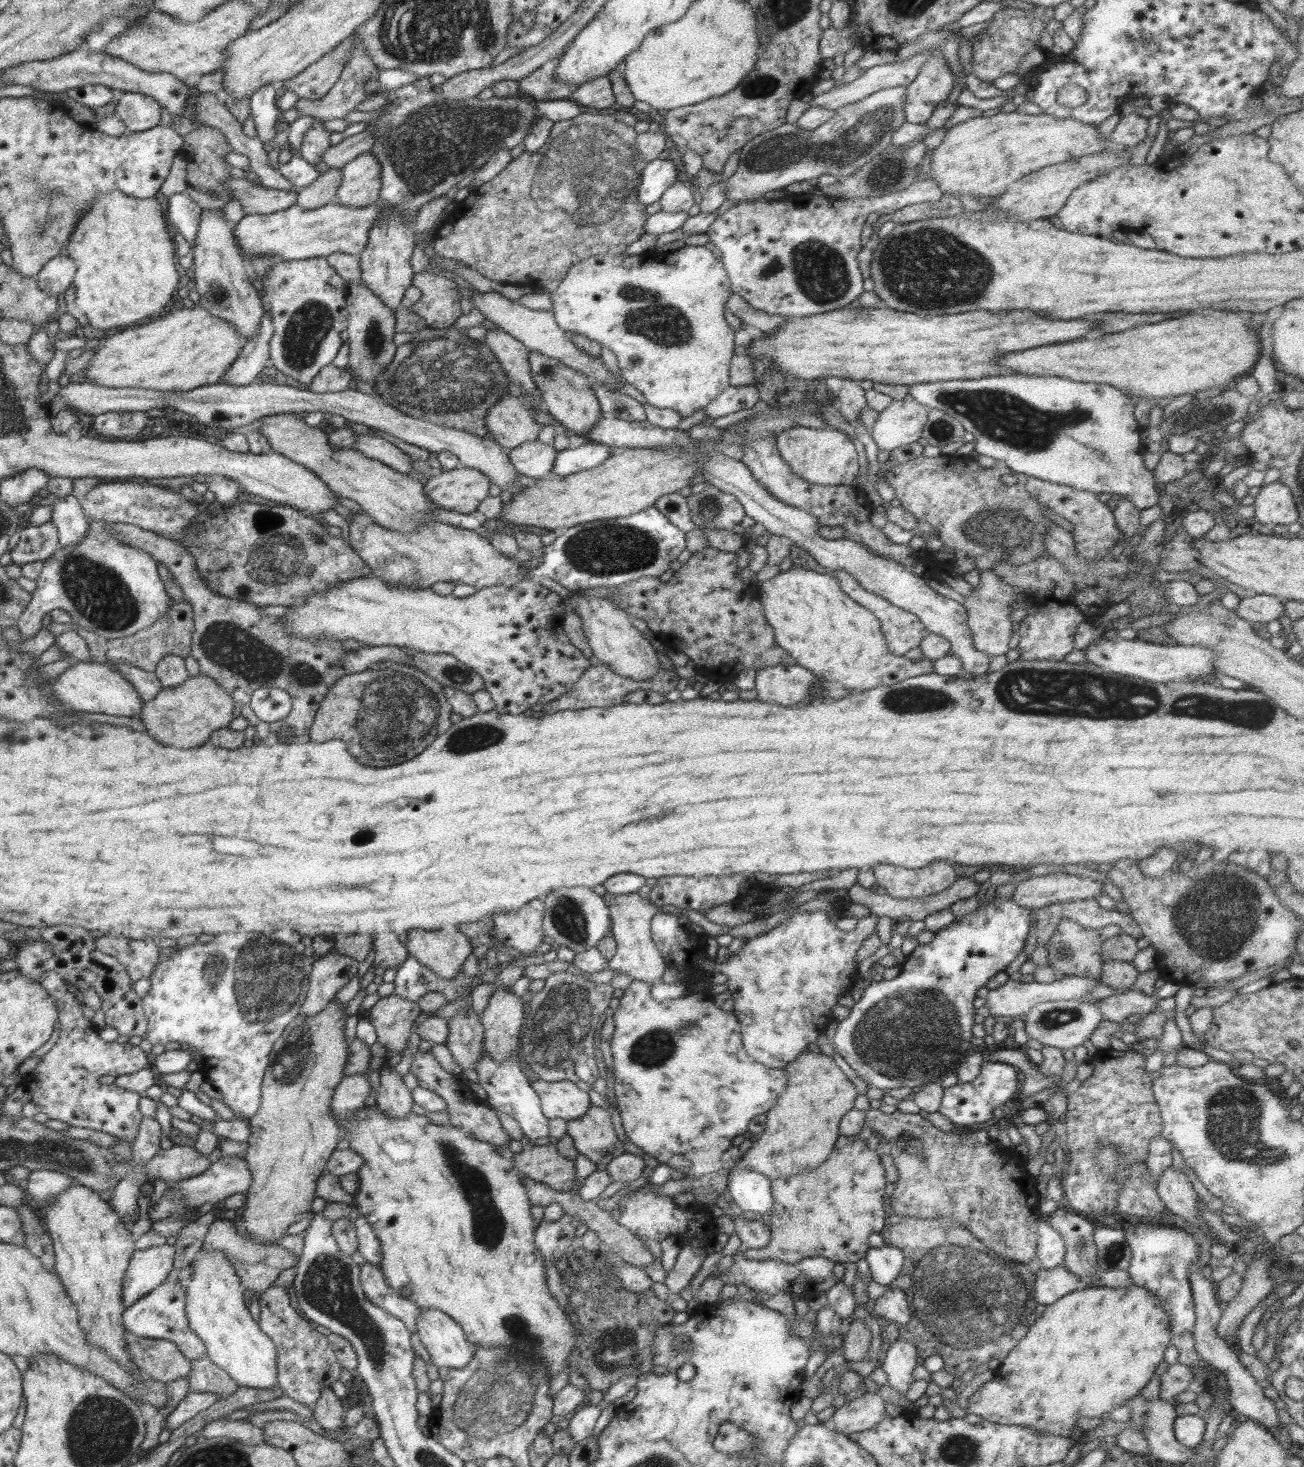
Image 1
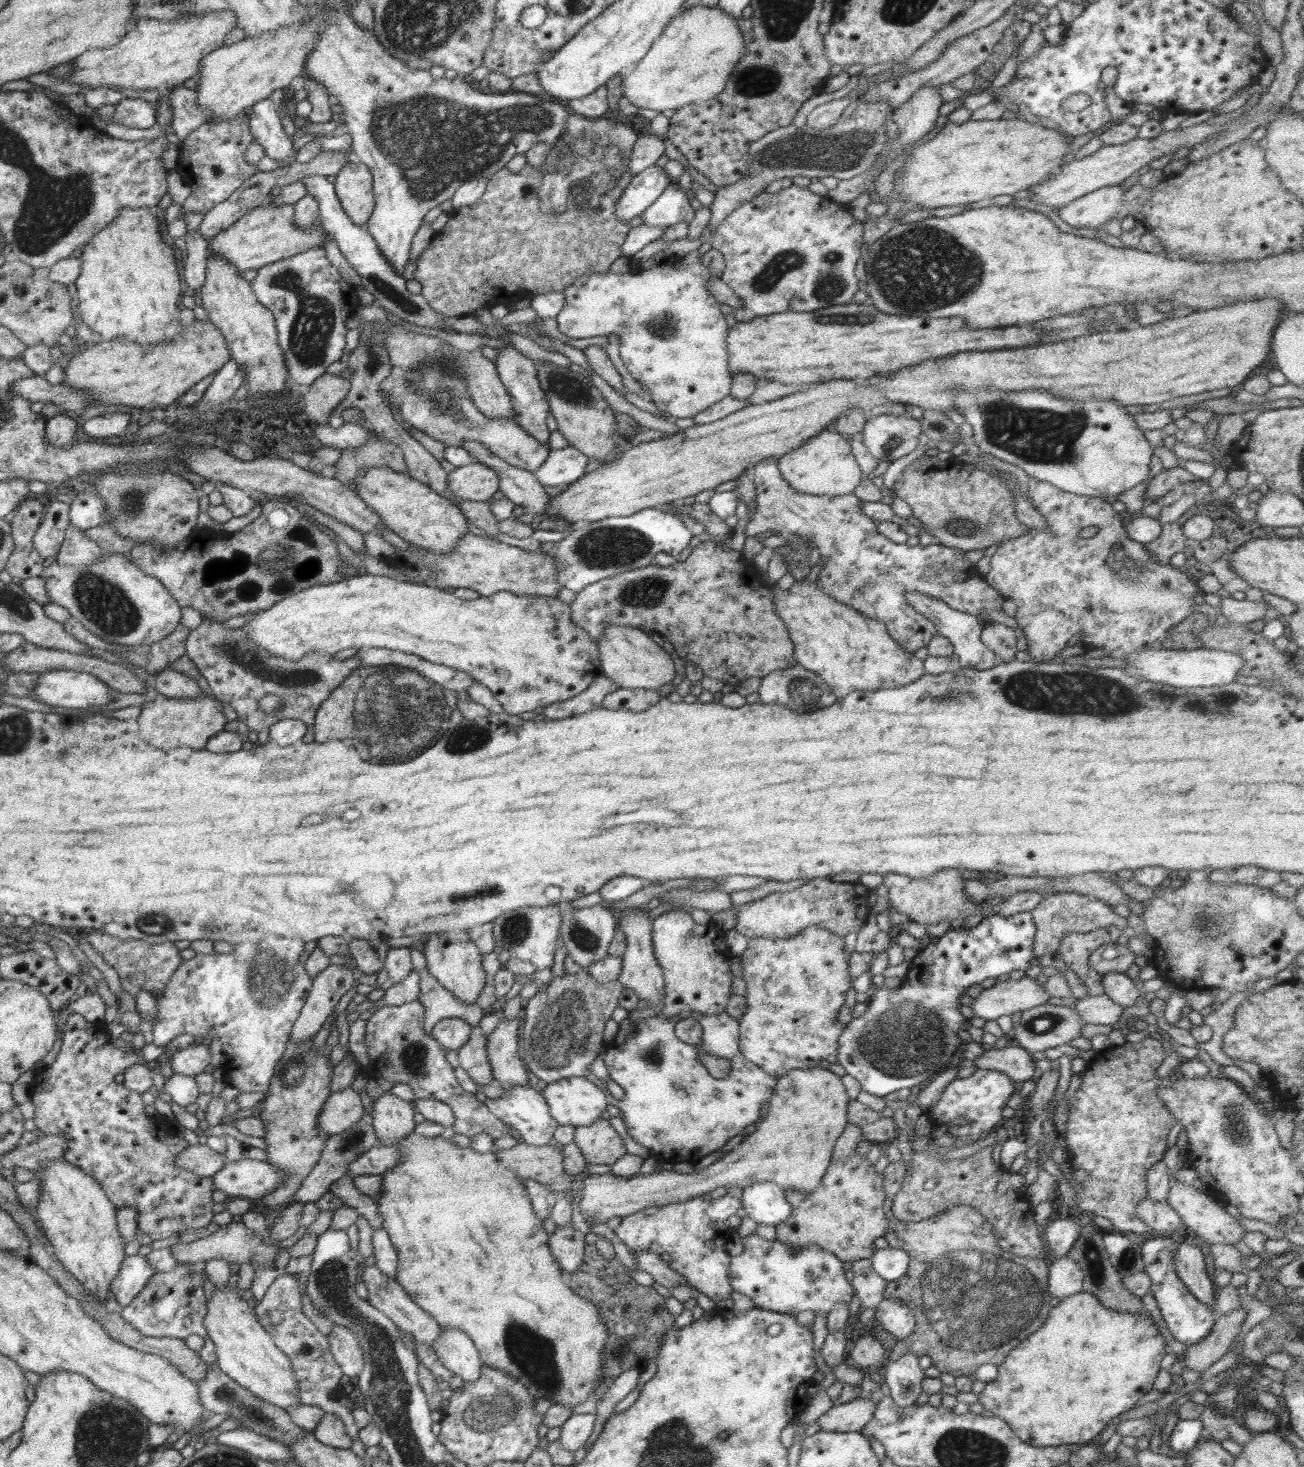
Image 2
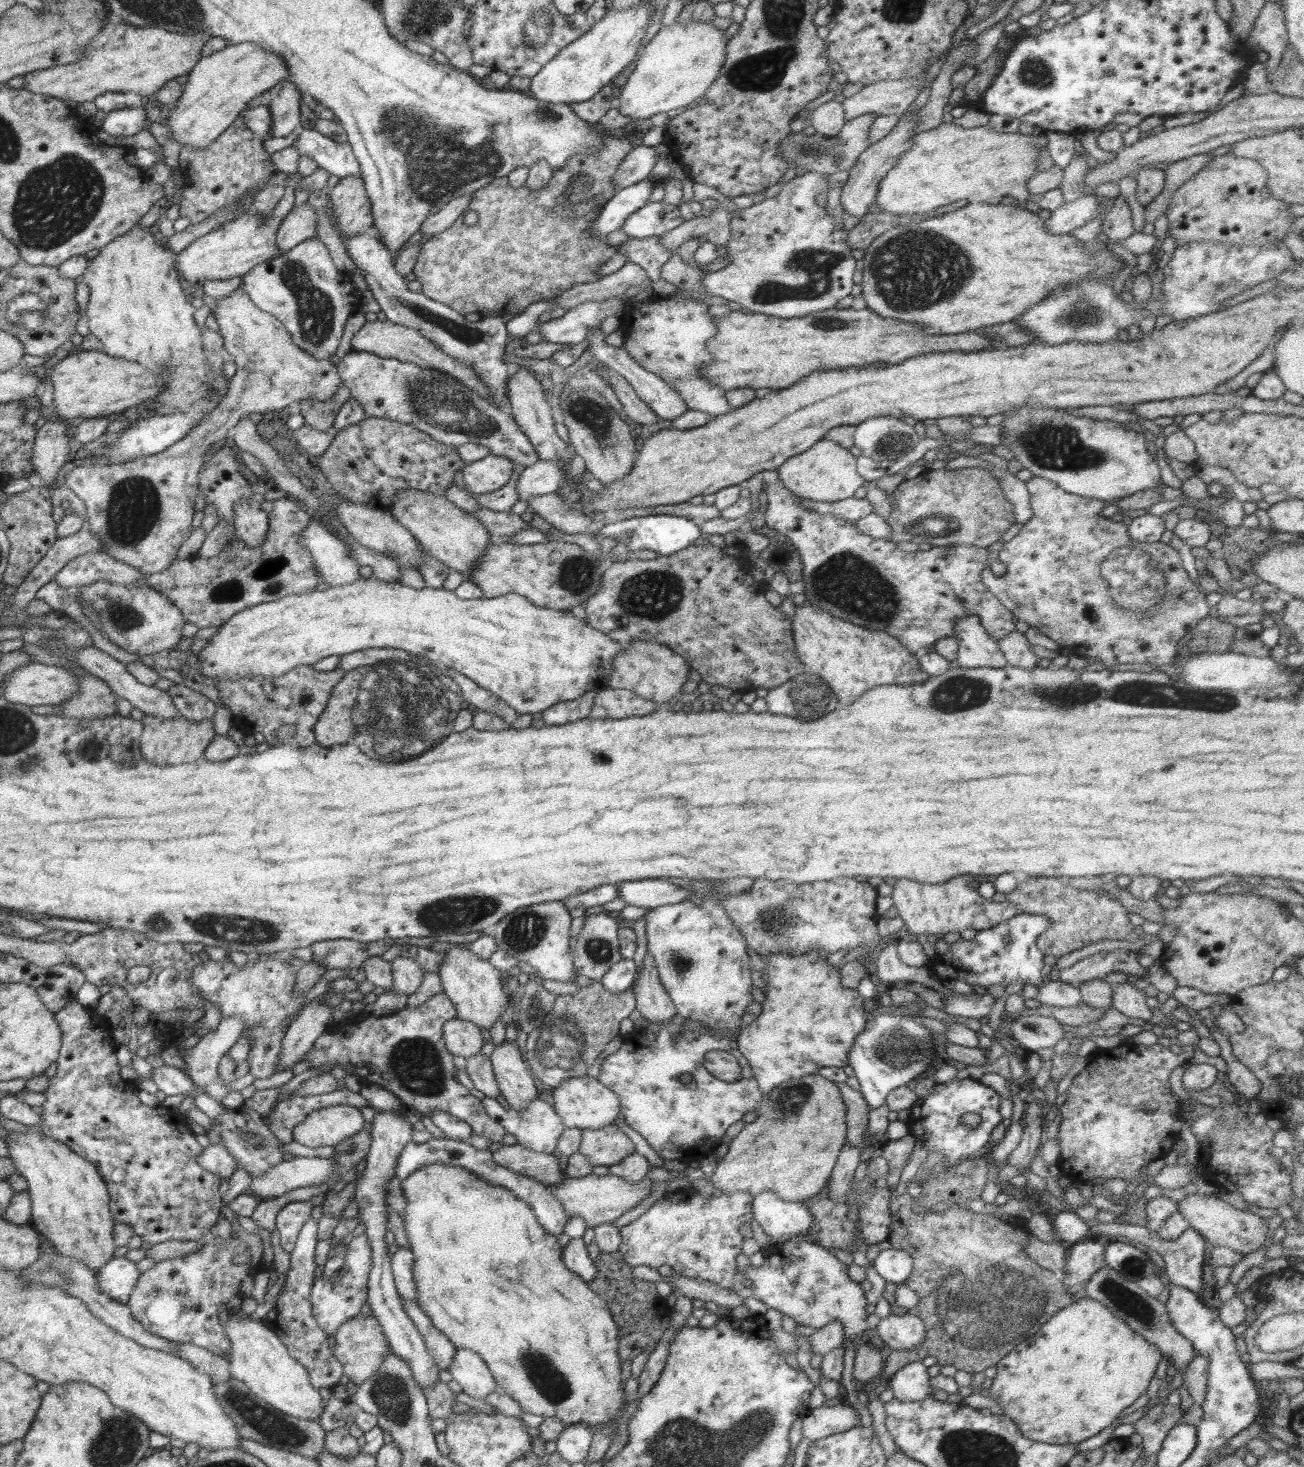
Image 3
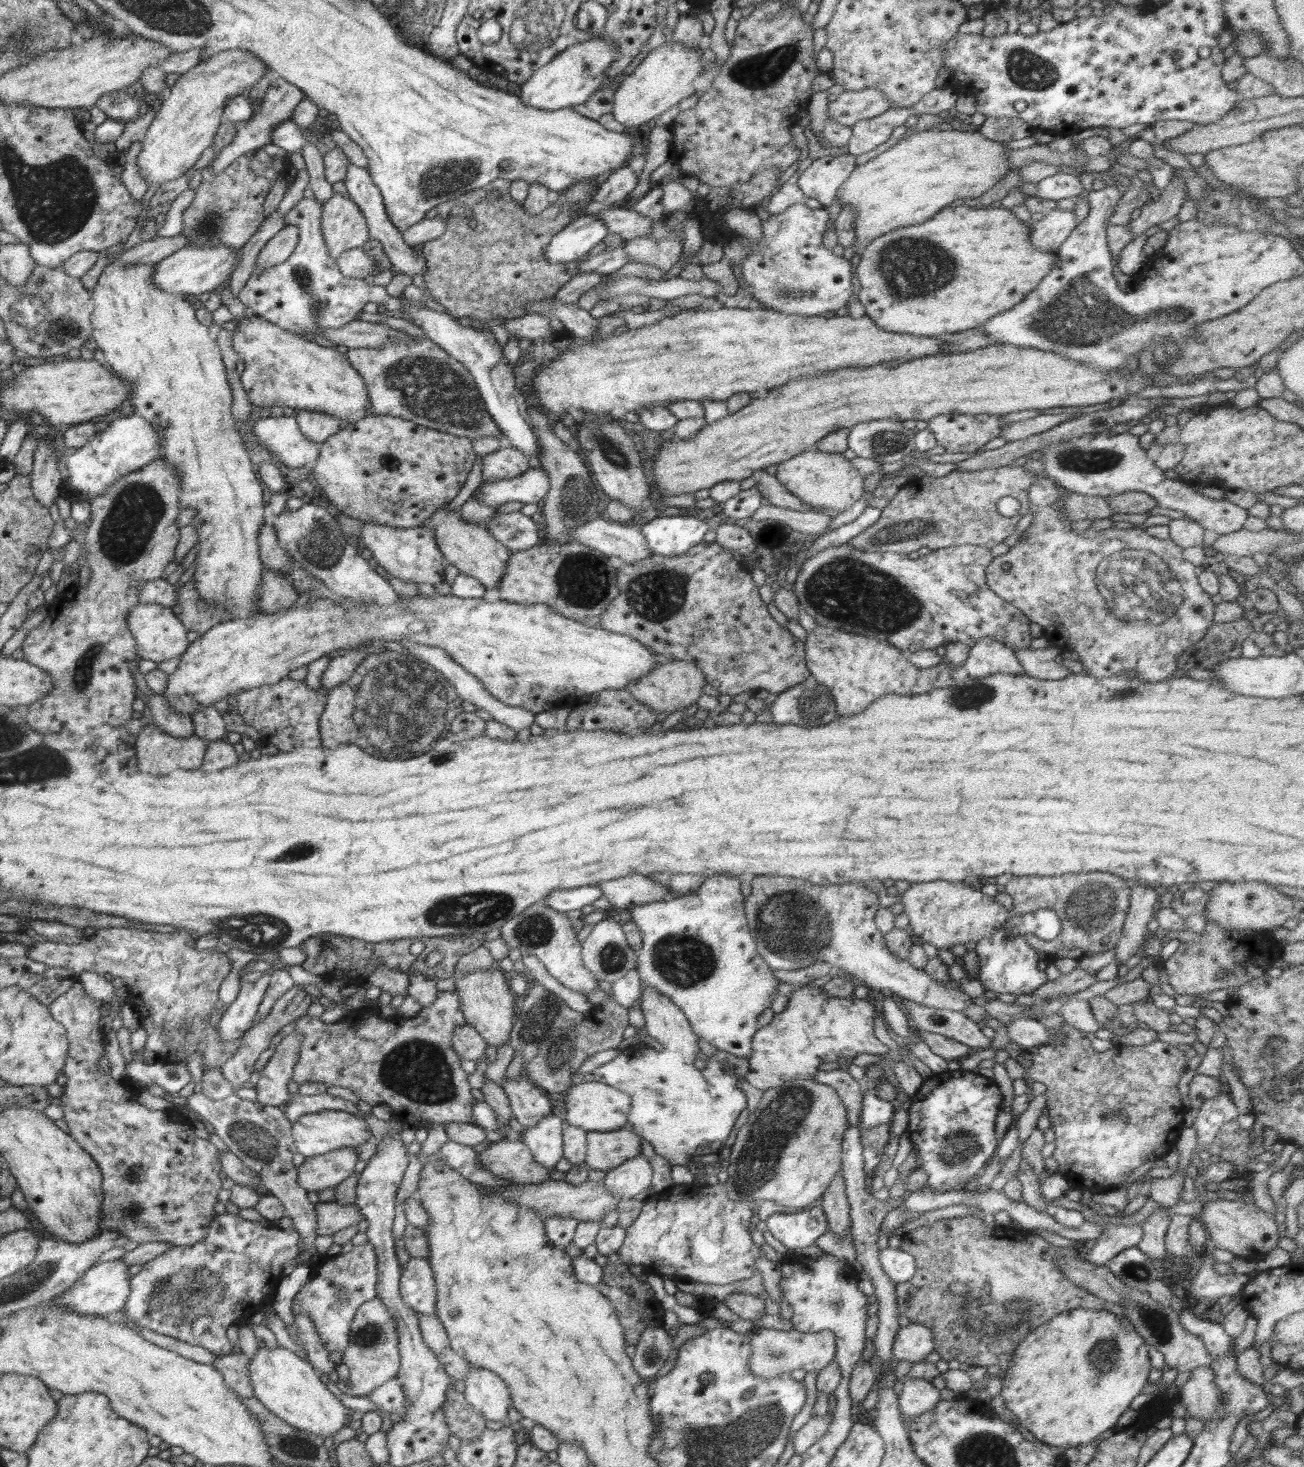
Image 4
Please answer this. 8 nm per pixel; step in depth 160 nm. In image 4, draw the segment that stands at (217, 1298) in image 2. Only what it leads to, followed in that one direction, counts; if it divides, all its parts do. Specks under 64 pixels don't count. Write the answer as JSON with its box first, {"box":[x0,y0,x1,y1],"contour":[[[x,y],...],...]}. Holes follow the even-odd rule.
{"box":[248,1345,348,1440],"contour":[[[280,1345],[273,1349],[259,1347],[249,1360],[248,1370],[253,1396],[288,1426],[320,1436],[323,1440],[333,1439],[343,1428],[348,1408],[322,1383],[320,1373],[294,1352]]]}

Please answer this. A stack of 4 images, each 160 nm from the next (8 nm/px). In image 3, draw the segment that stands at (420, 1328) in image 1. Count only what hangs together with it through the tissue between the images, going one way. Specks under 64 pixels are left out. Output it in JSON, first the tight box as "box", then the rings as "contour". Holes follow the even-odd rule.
{"box":[445,1348,499,1402],"contour":[[[457,1348],[455,1350],[445,1375],[456,1380],[468,1396],[480,1398],[482,1402],[483,1397],[499,1389],[486,1363],[477,1352],[470,1349]]]}

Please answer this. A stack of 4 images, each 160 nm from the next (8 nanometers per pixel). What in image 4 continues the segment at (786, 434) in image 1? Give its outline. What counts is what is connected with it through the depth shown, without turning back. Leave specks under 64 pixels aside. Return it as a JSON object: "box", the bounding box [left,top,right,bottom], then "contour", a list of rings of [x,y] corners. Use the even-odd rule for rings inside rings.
{"box":[776,449,864,512],"contour":[[[818,449],[802,451],[800,454],[779,463],[776,478],[788,492],[795,494],[814,510],[832,509],[843,512],[850,509],[864,492],[863,477],[844,455]]]}

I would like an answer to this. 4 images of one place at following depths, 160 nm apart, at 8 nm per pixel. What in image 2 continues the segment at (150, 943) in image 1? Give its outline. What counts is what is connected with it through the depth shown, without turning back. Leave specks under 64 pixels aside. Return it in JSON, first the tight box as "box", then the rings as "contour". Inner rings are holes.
{"box":[83,930,184,1000],"contour":[[[96,930],[85,931],[83,935],[94,950],[102,955],[106,964],[112,966],[112,968],[118,972],[123,990],[133,997],[140,992],[141,988],[136,988],[136,986],[129,981],[129,976],[131,974],[143,972],[143,974],[145,974],[143,990],[149,991],[154,998],[158,1000],[160,997],[163,997],[161,994],[163,993],[164,987],[184,960],[180,957],[180,951],[176,949],[172,942],[148,944],[148,942],[134,939],[123,941]]]}

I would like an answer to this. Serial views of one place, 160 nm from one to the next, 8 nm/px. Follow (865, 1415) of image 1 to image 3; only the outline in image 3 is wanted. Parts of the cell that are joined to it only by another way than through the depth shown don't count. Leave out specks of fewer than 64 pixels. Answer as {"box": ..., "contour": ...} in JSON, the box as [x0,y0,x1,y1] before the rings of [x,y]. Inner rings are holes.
{"box":[802,1401,859,1442],"contour":[[[841,1401],[838,1405],[809,1409],[802,1417],[802,1434],[810,1442],[822,1440],[836,1433],[851,1430],[859,1423],[859,1414],[850,1404]]]}

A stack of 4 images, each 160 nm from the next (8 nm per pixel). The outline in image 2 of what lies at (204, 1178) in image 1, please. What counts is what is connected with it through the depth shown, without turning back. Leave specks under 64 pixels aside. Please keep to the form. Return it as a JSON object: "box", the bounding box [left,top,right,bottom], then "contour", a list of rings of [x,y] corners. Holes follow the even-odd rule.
{"box":[211,1158,288,1200],"contour":[[[243,1158],[242,1160],[238,1160],[238,1162],[228,1161],[226,1166],[211,1178],[212,1183],[214,1183],[214,1189],[226,1193],[229,1199],[254,1200],[260,1199],[266,1196],[266,1194],[270,1194],[270,1192],[280,1190],[280,1186],[288,1180],[288,1175],[284,1175],[282,1170],[278,1170],[266,1162]]]}

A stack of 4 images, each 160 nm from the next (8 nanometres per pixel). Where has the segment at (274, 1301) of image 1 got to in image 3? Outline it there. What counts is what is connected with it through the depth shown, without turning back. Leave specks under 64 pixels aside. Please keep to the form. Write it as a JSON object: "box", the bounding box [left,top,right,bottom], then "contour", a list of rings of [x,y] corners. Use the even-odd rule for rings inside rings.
{"box":[262,1216,343,1390],"contour":[[[310,1216],[310,1219],[302,1225],[295,1240],[295,1247],[290,1253],[291,1265],[285,1276],[285,1282],[288,1284],[284,1286],[284,1292],[275,1298],[275,1306],[270,1309],[262,1323],[275,1331],[291,1357],[308,1370],[311,1385],[316,1390],[322,1390],[322,1388],[331,1388],[339,1382],[343,1375],[343,1366],[333,1355],[328,1335],[320,1328],[311,1311],[314,1287],[317,1283],[314,1279],[317,1267],[314,1263],[314,1250],[318,1240],[318,1223]]]}

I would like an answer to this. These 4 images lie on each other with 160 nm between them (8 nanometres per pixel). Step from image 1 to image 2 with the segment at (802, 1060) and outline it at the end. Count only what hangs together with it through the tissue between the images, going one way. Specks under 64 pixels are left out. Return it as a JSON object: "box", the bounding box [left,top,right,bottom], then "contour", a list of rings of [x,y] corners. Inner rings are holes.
{"box":[563,1066,851,1225],"contour":[[[820,1066],[788,1071],[777,1079],[777,1084],[770,1098],[770,1112],[756,1123],[754,1132],[746,1134],[746,1141],[738,1148],[703,1170],[688,1174],[672,1170],[626,1178],[611,1172],[603,1176],[588,1174],[580,1193],[567,1195],[566,1192],[563,1196],[577,1200],[584,1220],[592,1225],[605,1224],[615,1217],[626,1217],[652,1206],[686,1202],[720,1187],[743,1189],[756,1182],[774,1182],[780,1188],[816,1190],[832,1162],[837,1138],[849,1123],[847,1112],[851,1100],[840,1077]]]}

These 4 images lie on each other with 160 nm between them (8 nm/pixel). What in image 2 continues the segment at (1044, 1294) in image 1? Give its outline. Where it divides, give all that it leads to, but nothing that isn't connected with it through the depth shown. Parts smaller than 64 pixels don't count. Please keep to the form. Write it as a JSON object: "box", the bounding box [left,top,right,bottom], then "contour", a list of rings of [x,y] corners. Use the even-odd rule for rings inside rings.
{"box":[1048,1256,1083,1299],"contour":[[[1068,1256],[1050,1261],[1048,1271],[1048,1293],[1056,1299],[1063,1299],[1083,1288],[1083,1272],[1080,1265]]]}

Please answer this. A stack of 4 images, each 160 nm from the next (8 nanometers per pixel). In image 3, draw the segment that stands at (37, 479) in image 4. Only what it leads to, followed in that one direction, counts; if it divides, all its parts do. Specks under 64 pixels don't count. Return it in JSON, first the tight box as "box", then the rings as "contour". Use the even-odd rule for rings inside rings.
{"box":[31,420,70,489],"contour":[[[61,420],[46,421],[37,430],[31,461],[34,474],[46,482],[44,487],[52,489],[56,486],[58,472],[65,466],[66,458],[70,456],[68,441],[66,426]]]}

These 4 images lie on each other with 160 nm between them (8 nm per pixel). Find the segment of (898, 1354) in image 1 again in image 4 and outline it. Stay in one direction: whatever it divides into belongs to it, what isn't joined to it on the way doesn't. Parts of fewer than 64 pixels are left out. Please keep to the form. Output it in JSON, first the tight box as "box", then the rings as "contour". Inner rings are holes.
{"box":[899,1378,940,1419],"contour":[[[921,1378],[903,1380],[902,1392],[899,1394],[899,1407],[902,1416],[913,1419],[922,1413],[927,1413],[938,1404],[940,1390],[932,1385],[931,1381]]]}

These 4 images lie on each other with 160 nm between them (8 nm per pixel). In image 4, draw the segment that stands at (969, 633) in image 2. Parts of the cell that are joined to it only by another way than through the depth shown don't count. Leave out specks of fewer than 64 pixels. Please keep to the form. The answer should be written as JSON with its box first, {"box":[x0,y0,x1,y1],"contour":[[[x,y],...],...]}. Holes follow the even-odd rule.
{"box":[962,637,1026,680],"contour":[[[990,637],[981,638],[970,647],[962,666],[972,680],[988,678],[992,674],[1026,676],[1015,651]]]}

